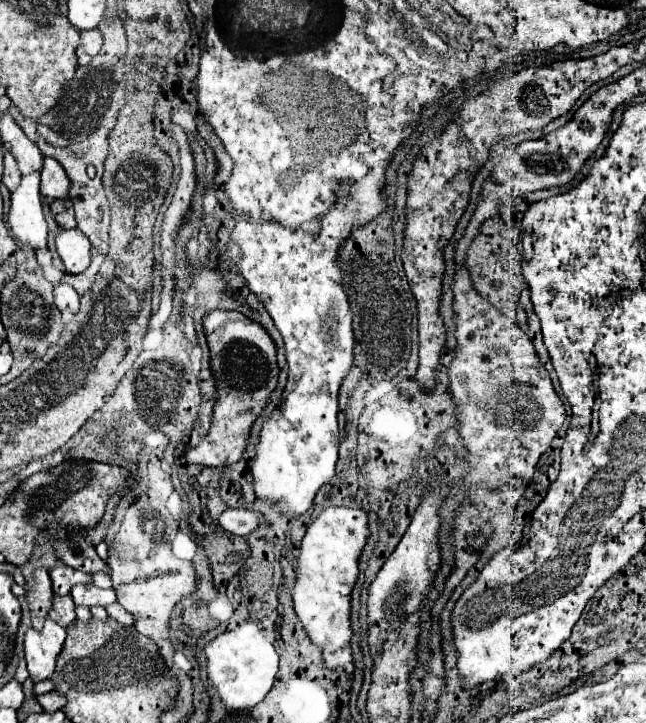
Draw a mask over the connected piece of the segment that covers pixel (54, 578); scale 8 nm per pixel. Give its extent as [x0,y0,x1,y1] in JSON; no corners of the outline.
[49,564,91,596]

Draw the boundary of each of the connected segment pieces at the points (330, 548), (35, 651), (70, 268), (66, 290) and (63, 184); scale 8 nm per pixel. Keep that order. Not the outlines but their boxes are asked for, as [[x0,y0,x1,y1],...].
[[291,506,367,674],[25,618,65,682],[55,230,91,274],[53,284,79,316],[41,158,69,198]]

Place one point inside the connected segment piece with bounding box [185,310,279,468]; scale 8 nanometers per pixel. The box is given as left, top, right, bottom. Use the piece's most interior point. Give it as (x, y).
(243, 360)

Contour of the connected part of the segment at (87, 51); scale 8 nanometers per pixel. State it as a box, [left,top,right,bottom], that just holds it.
[77,28,103,66]

